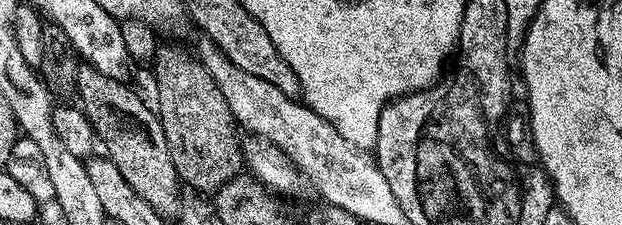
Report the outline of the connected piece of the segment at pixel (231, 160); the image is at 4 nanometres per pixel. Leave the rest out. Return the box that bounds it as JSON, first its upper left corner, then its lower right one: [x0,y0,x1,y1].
[151,43,243,188]

